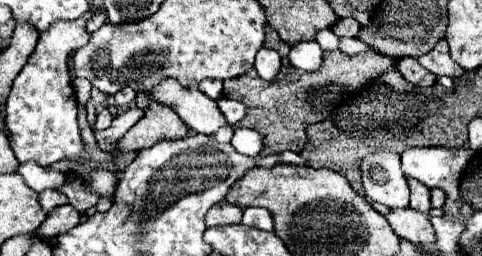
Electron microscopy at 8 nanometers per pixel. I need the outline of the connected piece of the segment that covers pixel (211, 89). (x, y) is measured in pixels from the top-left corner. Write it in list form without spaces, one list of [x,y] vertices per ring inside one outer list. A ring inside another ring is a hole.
[[[206,79],[206,81],[200,83],[198,89],[202,89],[202,91],[204,91],[210,99],[214,99],[214,101],[218,101],[220,95],[222,95],[222,83],[218,83],[218,81],[210,81],[210,79]]]

